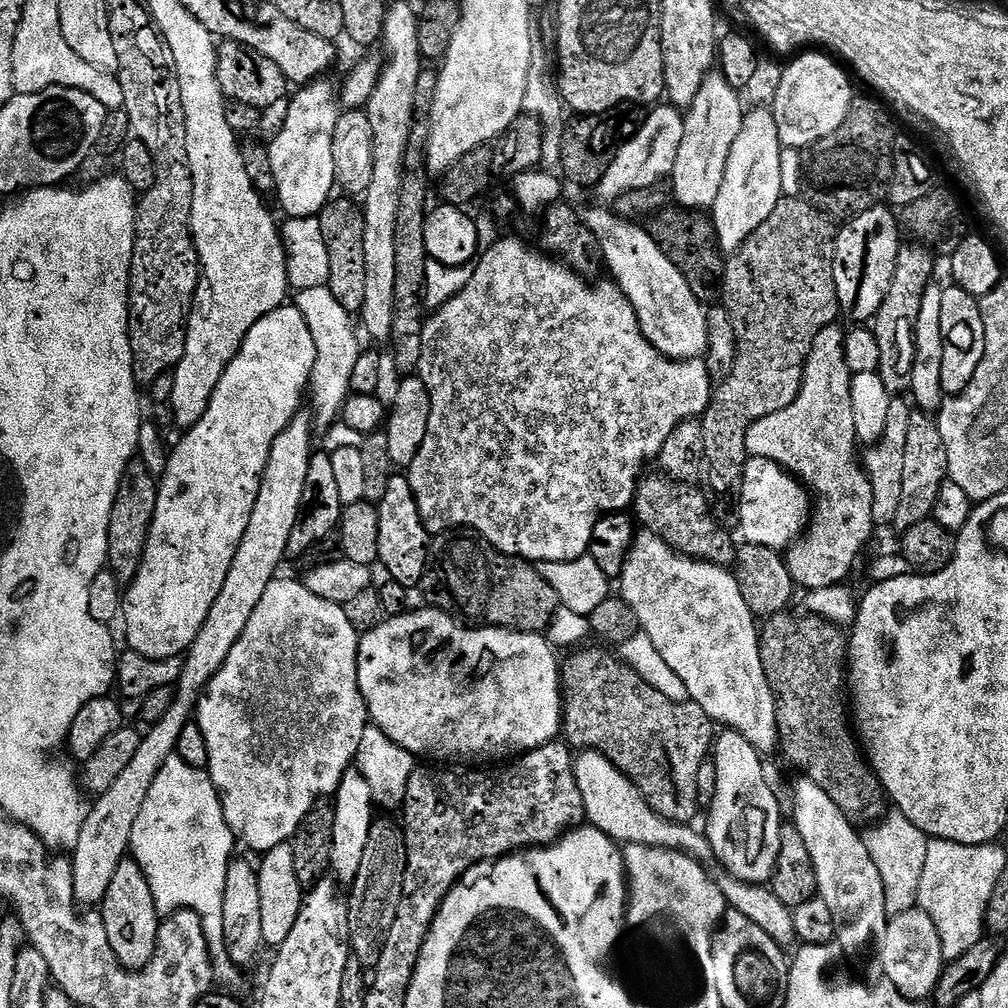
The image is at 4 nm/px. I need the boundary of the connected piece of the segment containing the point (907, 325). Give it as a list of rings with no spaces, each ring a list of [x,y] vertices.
[[[919,242],[905,243],[901,247],[898,262],[894,266],[894,282],[890,282],[886,302],[882,302],[874,321],[874,331],[878,342],[878,350],[880,351],[878,371],[882,382],[886,382],[886,390],[893,394],[907,393],[912,386],[912,367],[916,357],[916,319],[918,318],[918,310],[922,310],[922,298],[926,294],[929,284],[933,283],[932,271],[936,268],[935,262],[937,263],[933,253],[925,248],[923,244]]]

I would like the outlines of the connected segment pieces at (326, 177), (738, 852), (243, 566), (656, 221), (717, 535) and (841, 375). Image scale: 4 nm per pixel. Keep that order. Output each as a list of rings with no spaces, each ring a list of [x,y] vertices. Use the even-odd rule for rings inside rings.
[[[321,78],[313,83],[305,84],[299,89],[296,97],[293,95],[287,101],[288,113],[284,116],[284,129],[267,145],[270,154],[270,166],[274,170],[276,183],[275,199],[280,200],[284,207],[284,216],[294,219],[319,217],[320,211],[328,203],[336,188],[334,178],[334,126],[338,126],[342,108],[337,103],[338,92],[335,87],[327,84],[327,79]]]
[[[724,730],[714,741],[717,766],[717,793],[710,807],[706,835],[712,844],[715,859],[725,864],[727,871],[747,884],[767,885],[772,879],[782,846],[784,824],[778,798],[774,798],[766,778],[762,778],[765,761],[742,734]]]
[[[301,410],[289,422],[286,430],[282,430],[278,438],[274,438],[266,470],[260,477],[258,502],[254,502],[250,526],[246,526],[246,534],[242,534],[238,554],[234,554],[234,562],[230,562],[230,574],[226,574],[226,582],[222,582],[222,590],[218,593],[218,598],[214,598],[214,606],[210,606],[210,614],[206,614],[206,622],[202,622],[198,638],[194,638],[183,657],[182,674],[180,681],[174,686],[176,697],[170,710],[166,710],[166,715],[147,729],[148,733],[145,731],[141,735],[133,760],[124,767],[122,774],[118,774],[117,780],[110,785],[110,790],[95,797],[88,809],[82,834],[78,834],[78,846],[70,852],[77,905],[103,905],[106,890],[110,890],[110,878],[114,878],[114,870],[129,855],[131,835],[142,804],[146,801],[158,772],[175,753],[178,738],[182,735],[182,726],[193,719],[204,689],[208,687],[214,674],[222,670],[230,650],[234,650],[234,642],[242,638],[242,630],[246,630],[246,622],[250,622],[258,601],[262,599],[262,594],[266,594],[266,586],[277,579],[280,559],[288,556],[286,542],[290,542],[290,530],[294,530],[294,522],[298,522],[298,506],[302,506],[306,470],[314,451],[312,432],[314,433],[314,421],[307,411]]]
[[[669,206],[647,221],[646,229],[662,253],[681,271],[700,303],[708,306],[719,301],[724,286],[725,253],[720,250],[718,234],[711,215],[700,210]]]
[[[660,474],[655,475],[645,475],[640,483],[636,485],[635,519],[639,523],[641,520],[644,523],[643,527],[647,531],[654,533],[658,538],[662,538],[671,548],[681,552],[684,556],[689,556],[691,560],[704,560],[707,564],[718,564],[721,566],[735,565],[737,541],[732,541],[731,534],[716,521],[716,516],[712,513],[712,508],[708,505],[707,498],[699,492],[701,489],[691,484],[679,484]]]
[[[840,326],[823,328],[814,338],[804,363],[804,381],[798,398],[786,410],[754,422],[746,434],[749,456],[774,462],[824,499],[824,512],[828,516],[813,511],[806,531],[786,552],[792,583],[797,589],[844,584],[874,531],[874,490],[858,452],[856,456],[854,402],[850,402],[854,373],[846,362],[845,335]]]

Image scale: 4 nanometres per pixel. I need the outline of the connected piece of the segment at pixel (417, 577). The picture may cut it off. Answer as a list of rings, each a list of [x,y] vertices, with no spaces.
[[[393,474],[388,479],[386,494],[380,499],[380,525],[378,526],[378,561],[379,567],[388,571],[387,575],[397,580],[406,589],[412,590],[419,585],[424,577],[430,533],[422,522],[418,502],[414,498],[414,490],[410,486],[407,475]]]

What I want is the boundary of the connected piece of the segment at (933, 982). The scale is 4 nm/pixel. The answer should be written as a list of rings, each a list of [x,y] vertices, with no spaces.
[[[920,907],[891,917],[886,926],[886,942],[880,948],[879,963],[884,963],[883,979],[898,989],[907,1000],[927,1001],[938,986],[938,978],[946,963],[942,954],[942,938],[938,926]]]

